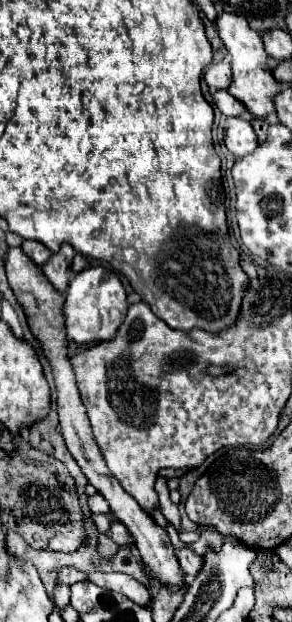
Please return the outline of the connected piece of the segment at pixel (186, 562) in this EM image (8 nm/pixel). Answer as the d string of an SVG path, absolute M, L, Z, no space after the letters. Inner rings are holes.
M190 546L178 548L176 558L178 558L178 562L180 562L186 576L194 576L194 572L198 572L200 566L202 566L202 558Z

